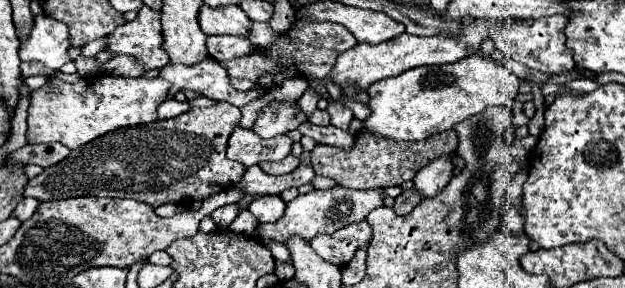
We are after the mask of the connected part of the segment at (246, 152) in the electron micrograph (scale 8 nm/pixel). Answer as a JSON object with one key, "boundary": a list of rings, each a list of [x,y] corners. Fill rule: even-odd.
{"boundary":[[[235,127],[227,143],[227,157],[243,163],[245,167],[261,161],[279,161],[291,151],[293,141],[287,135],[261,139],[253,129]]]}

